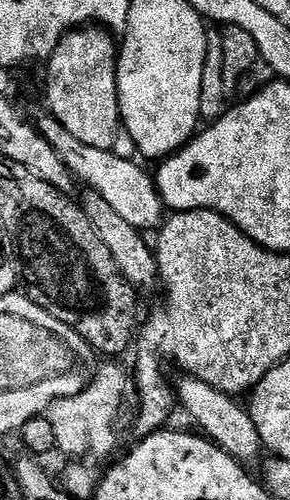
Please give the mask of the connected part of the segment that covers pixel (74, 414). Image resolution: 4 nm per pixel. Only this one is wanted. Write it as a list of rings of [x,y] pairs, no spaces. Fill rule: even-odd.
[[[109,360],[106,366],[98,365],[88,386],[74,398],[64,398],[53,403],[47,411],[51,428],[55,428],[57,450],[65,453],[69,460],[85,460],[89,458],[105,458],[117,446],[117,421],[121,418],[121,409],[125,406],[129,394],[131,398],[131,374],[121,366],[116,366],[116,361]]]

